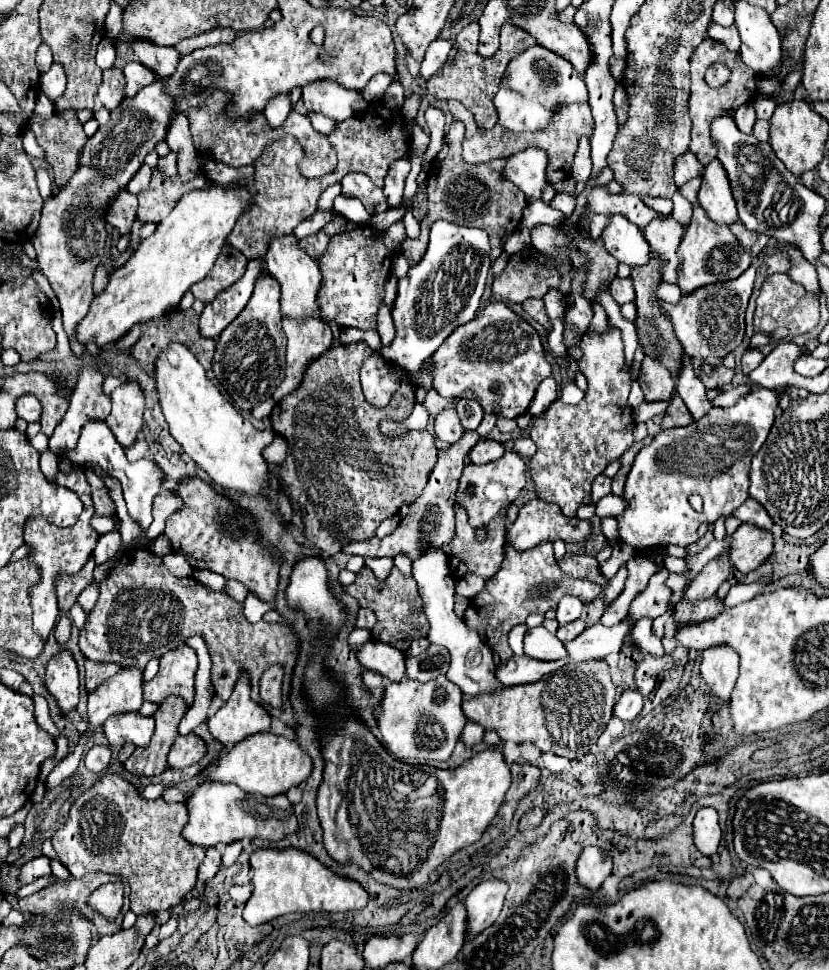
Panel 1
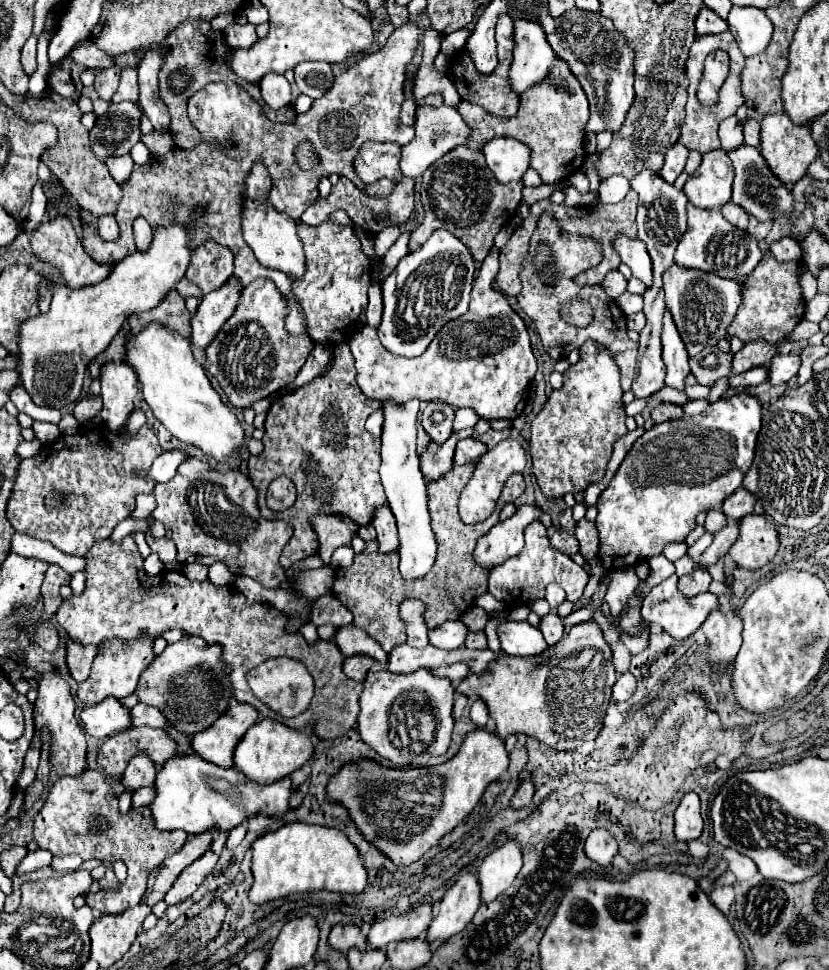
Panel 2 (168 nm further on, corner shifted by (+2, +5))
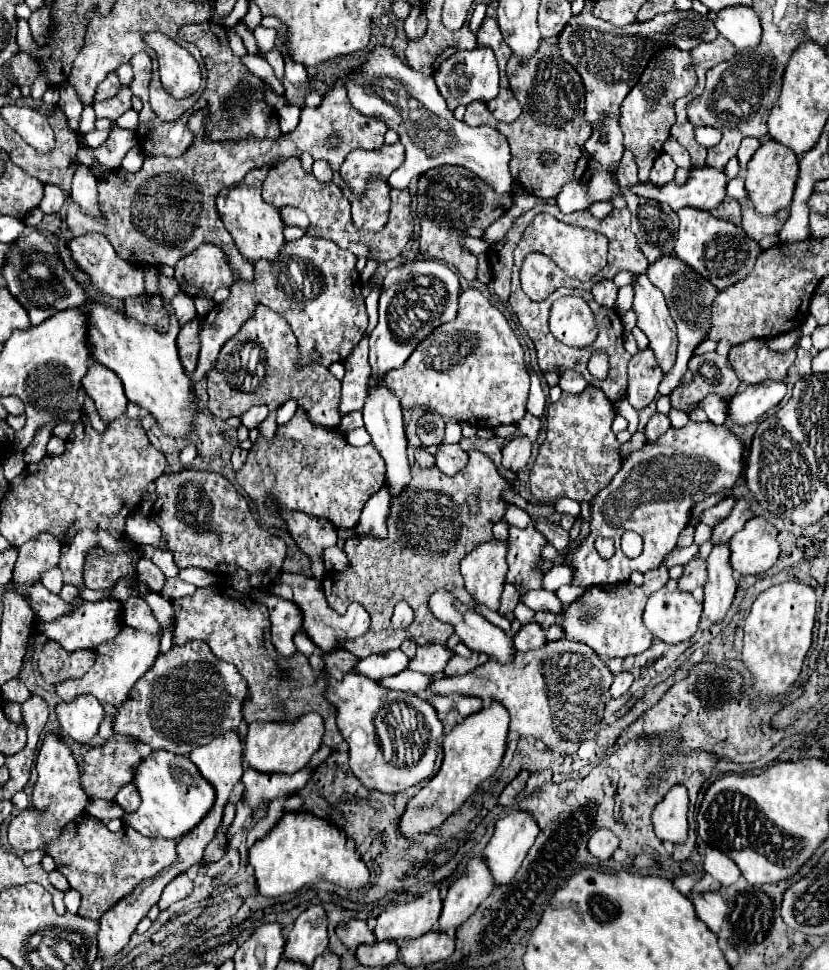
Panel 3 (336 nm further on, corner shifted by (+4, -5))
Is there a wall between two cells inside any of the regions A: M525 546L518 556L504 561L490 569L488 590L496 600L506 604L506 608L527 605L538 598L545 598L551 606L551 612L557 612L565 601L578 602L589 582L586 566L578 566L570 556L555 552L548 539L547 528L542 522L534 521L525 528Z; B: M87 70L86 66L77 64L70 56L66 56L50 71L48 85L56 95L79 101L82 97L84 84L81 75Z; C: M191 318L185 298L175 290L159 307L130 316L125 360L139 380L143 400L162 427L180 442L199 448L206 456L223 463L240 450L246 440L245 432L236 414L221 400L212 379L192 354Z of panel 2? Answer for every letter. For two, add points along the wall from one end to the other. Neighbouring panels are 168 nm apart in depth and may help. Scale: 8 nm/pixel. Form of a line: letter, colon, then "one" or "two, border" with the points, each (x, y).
A: two, border (545, 597), (544, 592), (546, 588), (551, 583), (555, 583), (564, 590), (567, 600)
B: one
C: two, border (128, 334), (136, 334), (149, 323), (158, 322), (177, 331), (190, 343)

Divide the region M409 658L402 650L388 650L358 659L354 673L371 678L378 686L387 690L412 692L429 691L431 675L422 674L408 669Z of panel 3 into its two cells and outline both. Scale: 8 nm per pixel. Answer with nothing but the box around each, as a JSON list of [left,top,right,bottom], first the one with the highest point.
[[353,649,409,681],[375,670,432,692]]

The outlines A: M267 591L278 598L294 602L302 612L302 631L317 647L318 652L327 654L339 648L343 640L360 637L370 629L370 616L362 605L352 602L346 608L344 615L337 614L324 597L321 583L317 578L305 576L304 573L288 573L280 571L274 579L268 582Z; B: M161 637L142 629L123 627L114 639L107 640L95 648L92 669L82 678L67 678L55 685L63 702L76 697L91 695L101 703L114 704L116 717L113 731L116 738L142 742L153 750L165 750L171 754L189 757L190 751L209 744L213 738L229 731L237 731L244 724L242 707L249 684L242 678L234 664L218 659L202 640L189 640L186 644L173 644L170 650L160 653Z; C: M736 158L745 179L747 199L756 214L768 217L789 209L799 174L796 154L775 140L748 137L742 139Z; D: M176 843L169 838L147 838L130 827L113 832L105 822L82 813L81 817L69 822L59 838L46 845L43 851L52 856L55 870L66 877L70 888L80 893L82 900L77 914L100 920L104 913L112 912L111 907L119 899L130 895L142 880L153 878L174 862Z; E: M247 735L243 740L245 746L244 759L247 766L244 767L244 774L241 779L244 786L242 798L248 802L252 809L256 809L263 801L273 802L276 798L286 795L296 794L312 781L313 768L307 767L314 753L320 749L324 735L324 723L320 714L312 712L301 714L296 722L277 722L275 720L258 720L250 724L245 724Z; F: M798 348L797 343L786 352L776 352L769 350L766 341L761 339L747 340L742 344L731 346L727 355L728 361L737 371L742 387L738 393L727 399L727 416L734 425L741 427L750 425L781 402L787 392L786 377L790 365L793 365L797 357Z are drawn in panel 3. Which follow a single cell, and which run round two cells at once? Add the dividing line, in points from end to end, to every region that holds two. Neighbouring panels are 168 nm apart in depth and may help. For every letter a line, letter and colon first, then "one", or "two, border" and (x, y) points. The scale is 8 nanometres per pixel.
A: one
B: two, border (159, 652), (149, 668), (129, 689), (125, 700), (115, 706)
C: two, border (764, 140), (747, 161), (743, 174)
D: one
E: two, border (247, 765), (260, 771), (284, 773), (294, 773), (298, 769), (306, 767)
F: two, border (785, 381), (767, 378), (759, 382), (749, 383), (742, 388)

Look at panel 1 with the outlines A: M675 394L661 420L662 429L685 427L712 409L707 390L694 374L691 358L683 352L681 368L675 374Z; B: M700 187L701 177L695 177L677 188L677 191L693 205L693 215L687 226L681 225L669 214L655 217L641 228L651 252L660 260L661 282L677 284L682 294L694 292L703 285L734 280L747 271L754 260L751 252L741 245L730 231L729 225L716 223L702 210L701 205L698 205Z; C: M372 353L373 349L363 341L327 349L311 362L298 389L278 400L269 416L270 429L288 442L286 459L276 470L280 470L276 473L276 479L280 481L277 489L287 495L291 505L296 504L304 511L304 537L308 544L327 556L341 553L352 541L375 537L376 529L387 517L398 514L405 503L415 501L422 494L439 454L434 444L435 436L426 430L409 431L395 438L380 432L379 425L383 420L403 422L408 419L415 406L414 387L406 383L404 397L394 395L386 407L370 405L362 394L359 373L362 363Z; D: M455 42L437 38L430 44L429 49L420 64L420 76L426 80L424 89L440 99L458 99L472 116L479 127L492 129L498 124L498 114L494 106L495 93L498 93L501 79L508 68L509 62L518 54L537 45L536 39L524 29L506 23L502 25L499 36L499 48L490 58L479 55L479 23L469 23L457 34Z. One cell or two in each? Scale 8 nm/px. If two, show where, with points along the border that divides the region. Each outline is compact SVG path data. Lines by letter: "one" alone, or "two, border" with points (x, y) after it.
A: two, border (675, 394), (678, 395), (695, 419)
B: two, border (687, 226), (676, 251), (678, 257), (677, 283)
C: one
D: two, border (453, 42), (447, 54), (447, 59), (426, 80)

